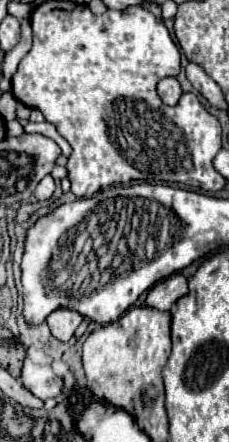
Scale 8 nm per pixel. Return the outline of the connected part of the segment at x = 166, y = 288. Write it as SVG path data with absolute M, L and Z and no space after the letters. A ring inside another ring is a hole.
M176 273L176 275L170 275L166 279L162 279L160 283L156 283L148 295L146 295L146 301L144 305L146 307L152 307L152 309L158 309L158 311L170 311L174 301L182 295L188 293L188 285L186 285L186 277Z

